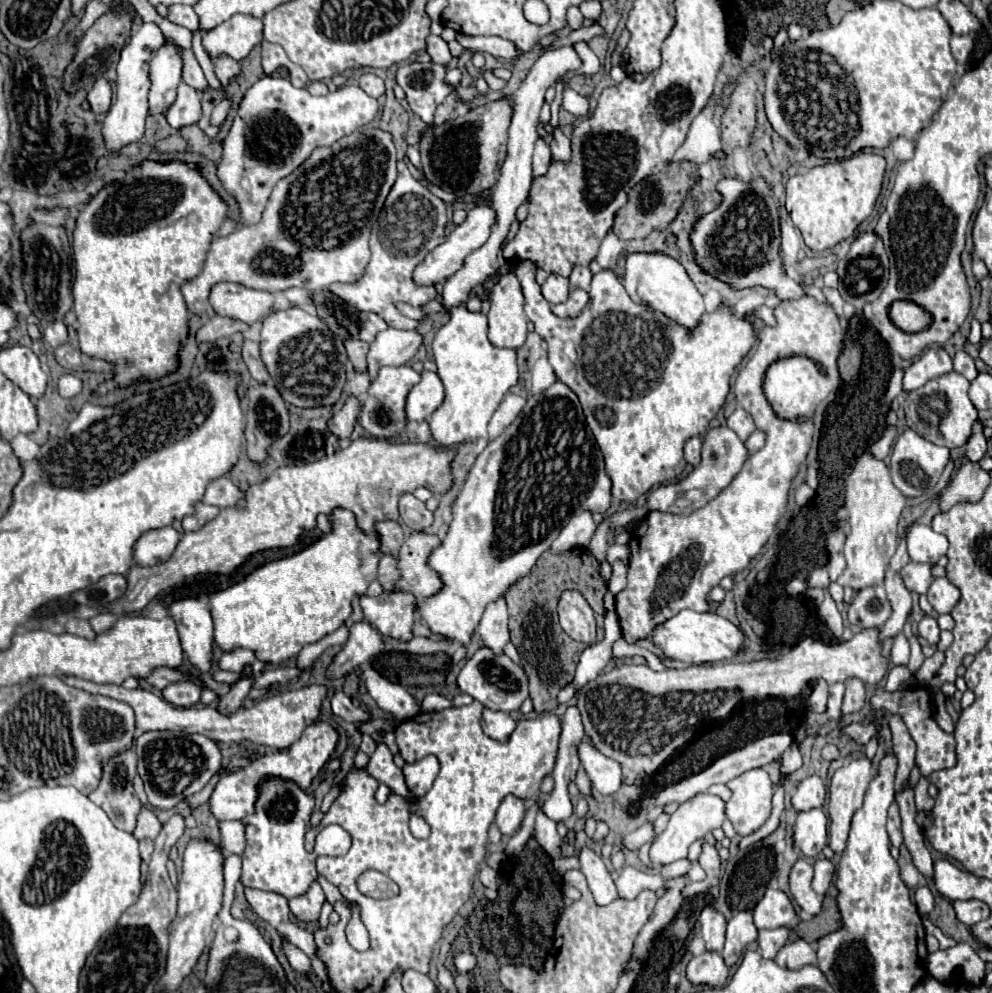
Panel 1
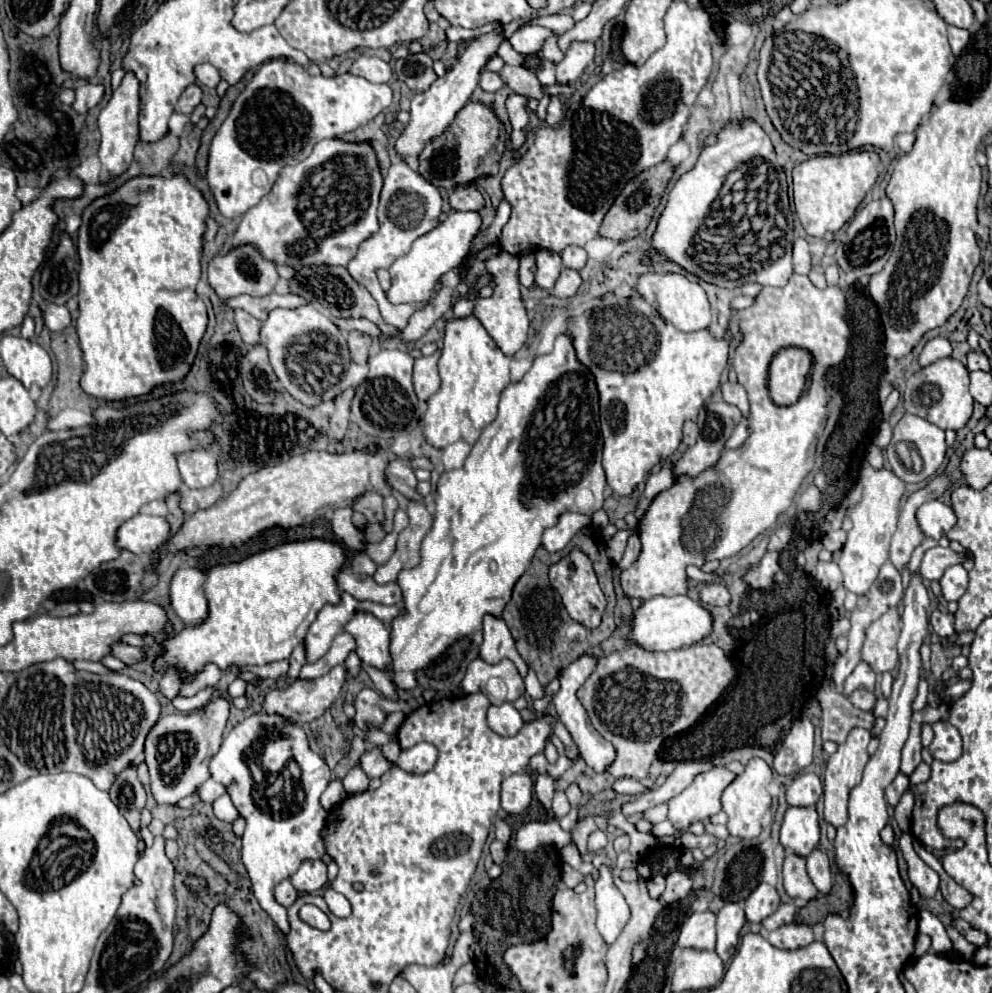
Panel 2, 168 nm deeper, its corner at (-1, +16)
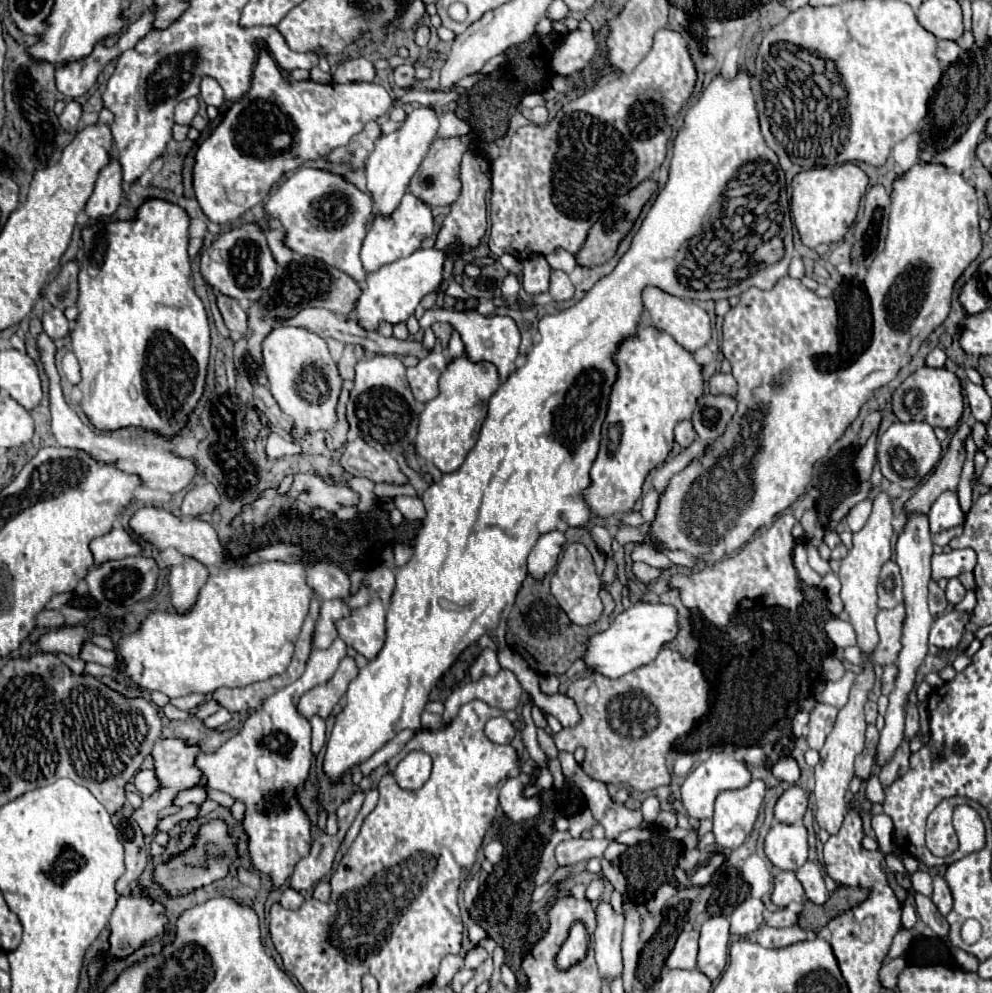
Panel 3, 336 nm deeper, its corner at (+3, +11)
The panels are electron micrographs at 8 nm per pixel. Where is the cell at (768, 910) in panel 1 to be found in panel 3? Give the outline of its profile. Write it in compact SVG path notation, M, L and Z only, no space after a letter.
M745 899L731 915L731 933L751 935L763 923L765 905L761 899Z

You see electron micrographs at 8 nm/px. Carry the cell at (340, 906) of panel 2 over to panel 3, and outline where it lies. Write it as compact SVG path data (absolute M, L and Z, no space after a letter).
M327 879L319 881L319 883L315 885L313 897L315 897L315 899L319 899L319 901L323 901L323 903L327 903L327 901L329 901L329 895L331 895L331 889L329 889L329 881L327 881Z

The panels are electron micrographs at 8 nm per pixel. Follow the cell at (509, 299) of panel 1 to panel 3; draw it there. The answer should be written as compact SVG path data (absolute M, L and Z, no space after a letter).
M429 309L419 319L419 325L423 330L426 330L435 321L445 321L445 323L453 325L461 333L461 339L465 343L465 351L467 351L471 361L491 361L491 363L495 363L497 369L499 369L501 381L505 381L505 377L509 377L515 371L515 357L517 357L521 335L519 335L517 323L511 317L501 317L501 315L485 317L476 310L461 312L457 311L457 309L437 309L437 311Z

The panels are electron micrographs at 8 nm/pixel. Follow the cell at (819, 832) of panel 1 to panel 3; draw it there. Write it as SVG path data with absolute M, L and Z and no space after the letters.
M775 821L765 839L765 853L779 869L797 871L807 861L807 829L801 823L779 823Z

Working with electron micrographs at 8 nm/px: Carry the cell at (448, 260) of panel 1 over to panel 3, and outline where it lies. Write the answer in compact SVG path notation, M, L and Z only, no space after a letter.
M455 241L445 249L435 249L435 247L417 249L409 257L381 267L377 273L371 273L369 281L363 285L363 293L361 299L357 301L357 309L353 309L353 313L349 313L347 319L361 323L365 329L377 329L379 321L387 321L387 323L407 321L415 313L419 301L425 295L439 289L439 285L443 283L443 265L449 257L455 255L457 247L459 243Z

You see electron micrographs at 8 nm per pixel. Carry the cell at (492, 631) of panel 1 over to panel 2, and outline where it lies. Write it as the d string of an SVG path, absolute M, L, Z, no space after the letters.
M485 616L483 620L483 644L479 650L481 660L485 660L487 664L497 664L503 658L509 658L515 662L519 674L525 678L527 676L527 664L521 660L519 652L515 650L515 642L511 638L511 632L507 628L507 624L501 618L495 616Z

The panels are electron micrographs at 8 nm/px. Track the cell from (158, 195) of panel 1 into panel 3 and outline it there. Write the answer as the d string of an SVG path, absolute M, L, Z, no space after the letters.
M147 199L139 205L135 219L131 221L113 221L113 219L99 219L93 227L85 227L81 231L83 237L83 259L81 259L81 271L79 271L79 317L77 327L71 333L71 345L73 353L79 359L81 365L81 381L79 389L83 393L81 407L83 413L89 417L89 421L97 429L119 429L119 427L143 427L153 429L165 437L171 437L177 433L185 421L187 415L193 411L193 405L197 405L203 387L205 387L205 373L207 373L207 359L209 359L209 321L203 307L203 301L195 295L191 287L191 263L187 255L189 245L189 215L185 209L181 209L175 203L169 203L165 199Z

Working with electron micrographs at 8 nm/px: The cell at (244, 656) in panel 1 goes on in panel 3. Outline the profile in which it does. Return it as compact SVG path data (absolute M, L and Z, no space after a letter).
M191 693L191 695L185 695L185 697L175 697L175 699L171 699L171 703L173 703L177 709L183 709L183 711L195 711L203 701L205 701L205 697L203 697L201 693Z

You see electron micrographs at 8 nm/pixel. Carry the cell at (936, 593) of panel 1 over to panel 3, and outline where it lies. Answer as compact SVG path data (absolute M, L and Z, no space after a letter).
M951 577L949 583L947 583L947 589L945 589L945 595L947 595L949 605L959 603L959 601L963 599L963 595L965 595L965 587L963 587L963 583L961 583L957 577Z

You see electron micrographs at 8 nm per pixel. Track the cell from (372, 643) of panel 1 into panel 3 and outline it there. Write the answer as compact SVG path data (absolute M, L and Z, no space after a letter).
M335 639L333 645L325 651L313 651L309 661L307 661L305 673L295 683L287 685L285 689L281 689L275 695L271 695L269 699L265 699L263 705L247 717L243 727L231 739L227 739L215 753L201 753L197 757L197 767L203 769L207 785L211 789L217 789L217 791L231 795L235 801L241 801L245 805L243 829L247 833L251 865L255 871L267 875L275 889L279 889L291 877L295 863L309 855L311 841L313 841L309 815L297 799L297 789L301 785L305 785L305 781L309 779L309 773L311 773L311 757L313 757L311 755L311 725L307 719L303 719L297 713L295 707L297 707L299 697L305 691L313 689L315 685L323 685L325 681L331 679L331 675L337 671L339 661L345 655L347 655L347 647L341 639Z

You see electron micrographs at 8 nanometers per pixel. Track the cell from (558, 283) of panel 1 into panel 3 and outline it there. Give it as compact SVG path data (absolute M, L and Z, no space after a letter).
M531 255L529 259L523 261L523 289L529 295L539 295L549 291L549 277L551 277L551 267L543 255Z

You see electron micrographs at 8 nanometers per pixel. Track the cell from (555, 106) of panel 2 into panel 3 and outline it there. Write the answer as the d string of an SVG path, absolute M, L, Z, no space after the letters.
M535 107L535 109L523 109L523 115L525 115L525 119L529 119L535 125L545 125L549 111L547 111L547 107Z

